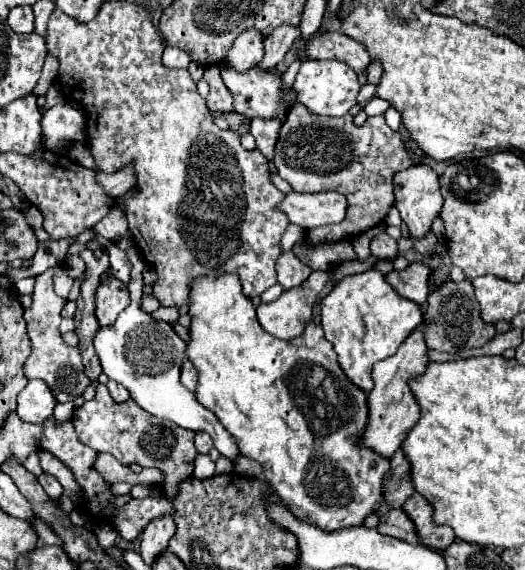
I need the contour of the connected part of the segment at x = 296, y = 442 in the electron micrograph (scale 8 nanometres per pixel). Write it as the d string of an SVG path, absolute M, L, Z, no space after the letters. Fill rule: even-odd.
M220 274L220 276L202 276L202 278L192 278L190 280L190 340L186 344L186 356L188 360L194 364L194 368L198 370L198 386L196 386L196 400L208 408L210 412L216 414L216 418L222 422L224 428L228 428L228 432L236 438L236 444L240 448L242 456L254 458L262 464L264 468L264 478L270 482L272 488L276 488L276 492L280 494L280 498L284 498L284 502L288 504L288 508L298 516L304 518L308 522L316 522L320 528L324 530L338 530L344 526L362 526L364 518L368 514L374 512L376 506L384 504L382 498L382 478L390 468L390 462L386 458L380 458L378 454L364 450L356 444L358 434L362 434L364 424L368 420L368 406L366 406L366 394L356 388L352 382L348 382L348 378L342 374L338 360L336 360L336 352L332 348L332 344L324 338L322 326L314 324L314 320L308 322L308 326L304 328L302 336L292 338L292 340L278 340L274 336L268 336L264 332L264 328L258 324L256 320L256 308L252 304L252 300L242 292L242 284L238 274Z

